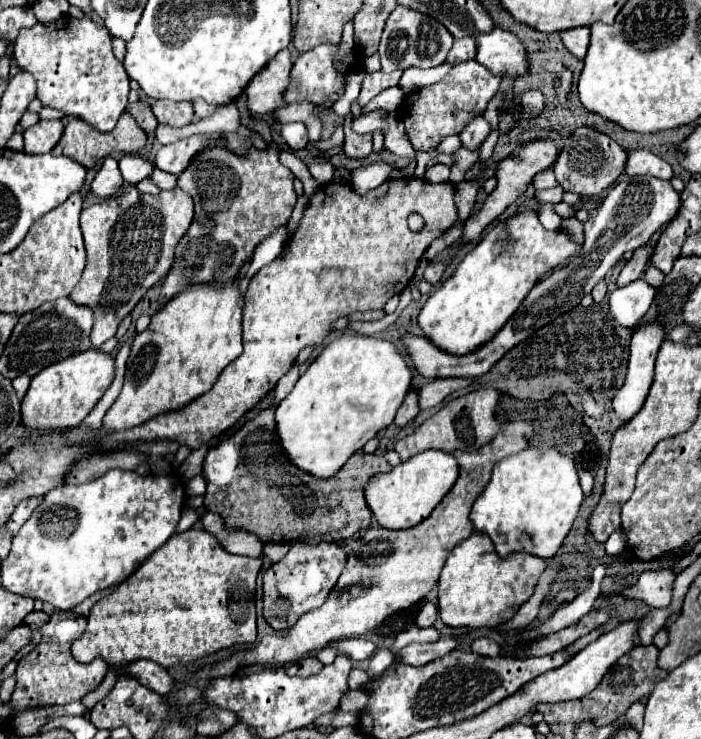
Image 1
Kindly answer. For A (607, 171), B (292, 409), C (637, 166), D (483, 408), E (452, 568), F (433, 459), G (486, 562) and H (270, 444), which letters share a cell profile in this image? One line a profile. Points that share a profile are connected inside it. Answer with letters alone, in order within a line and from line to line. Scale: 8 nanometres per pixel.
A
B
C
D
E G
F
H

